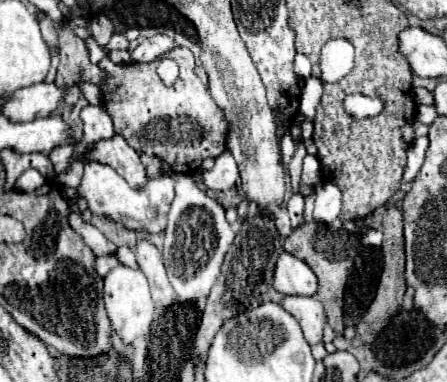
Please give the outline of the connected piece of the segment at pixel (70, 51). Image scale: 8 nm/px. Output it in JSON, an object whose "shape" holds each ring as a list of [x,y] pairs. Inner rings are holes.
{"shape":[[[60,27],[58,45],[60,45],[60,67],[56,75],[56,87],[66,89],[82,81],[100,85],[108,77],[106,71],[90,63],[84,41],[70,27]]]}

